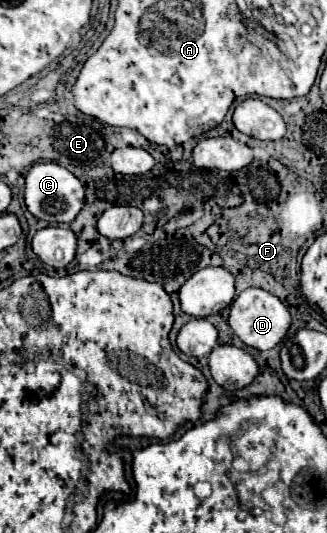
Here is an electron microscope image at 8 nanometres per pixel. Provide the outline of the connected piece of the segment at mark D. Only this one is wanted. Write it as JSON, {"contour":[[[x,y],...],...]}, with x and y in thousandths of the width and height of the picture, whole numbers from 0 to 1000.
{"contour":[[[758,538],[703,568],[697,606],[703,606],[709,621],[758,651],[777,651],[777,655],[795,655],[795,659],[820,659],[820,655],[844,651],[869,636],[869,629],[881,625],[887,587],[862,572],[862,565],[850,557],[838,557],[832,550],[820,550],[820,546],[795,542],[795,538]]]}

